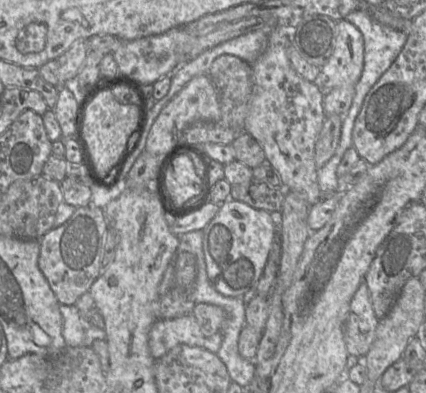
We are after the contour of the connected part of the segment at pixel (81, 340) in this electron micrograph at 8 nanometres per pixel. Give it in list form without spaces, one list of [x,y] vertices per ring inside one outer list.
[[[60,304],[59,309],[63,318],[62,335],[66,346],[91,347],[95,340],[106,340],[103,329],[94,325],[88,330],[83,328],[81,313],[75,305]]]

